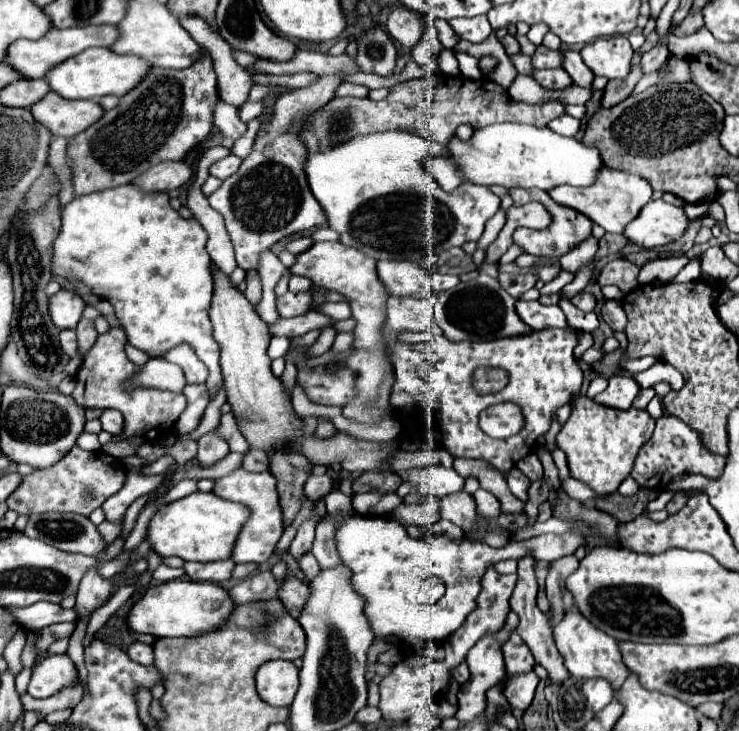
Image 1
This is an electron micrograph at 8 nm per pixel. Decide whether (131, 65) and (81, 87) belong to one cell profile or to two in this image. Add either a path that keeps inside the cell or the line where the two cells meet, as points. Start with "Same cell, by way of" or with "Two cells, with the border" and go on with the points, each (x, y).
Same cell, by way of (106, 76)

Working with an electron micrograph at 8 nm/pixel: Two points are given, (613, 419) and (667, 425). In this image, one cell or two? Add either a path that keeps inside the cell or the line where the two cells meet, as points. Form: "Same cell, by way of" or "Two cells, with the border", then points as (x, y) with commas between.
Two cells, with the border (631, 476), (640, 448), (652, 437), (655, 430), (655, 421)

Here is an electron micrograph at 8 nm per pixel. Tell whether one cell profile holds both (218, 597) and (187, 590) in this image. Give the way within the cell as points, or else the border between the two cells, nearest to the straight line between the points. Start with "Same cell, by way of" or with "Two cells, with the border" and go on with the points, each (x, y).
Same cell, by way of (203, 590)

